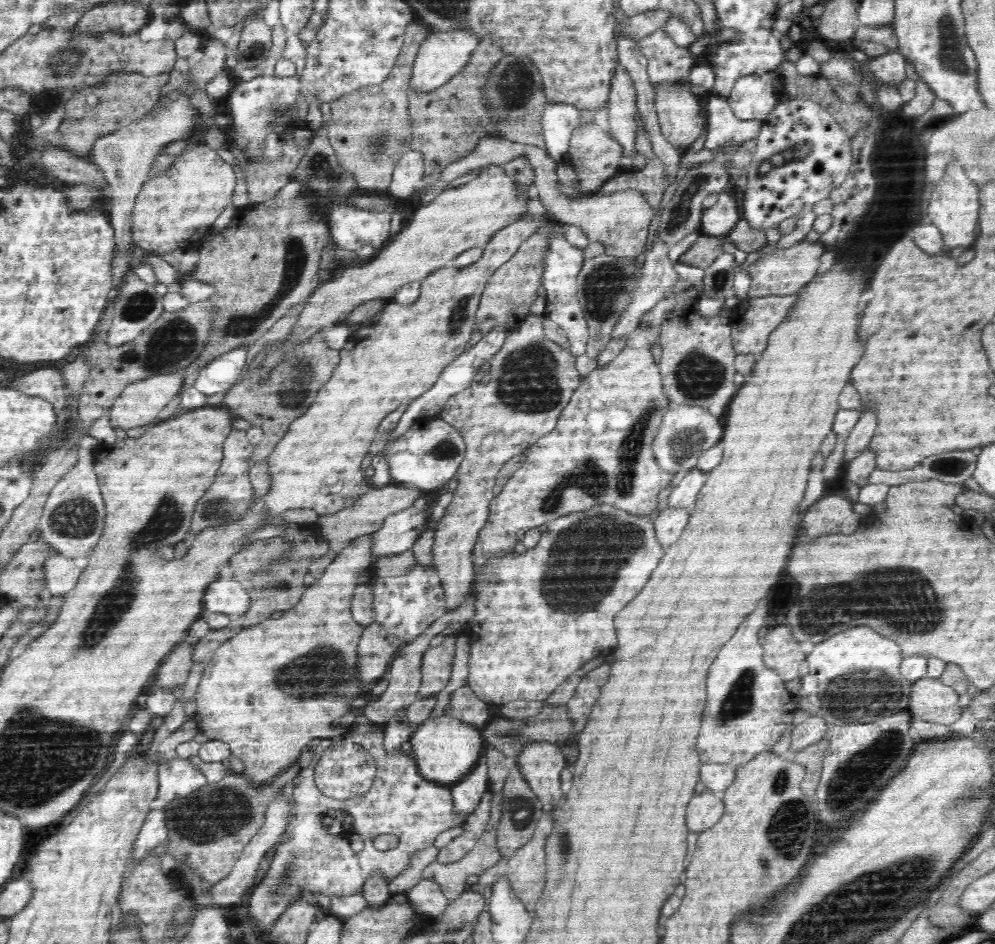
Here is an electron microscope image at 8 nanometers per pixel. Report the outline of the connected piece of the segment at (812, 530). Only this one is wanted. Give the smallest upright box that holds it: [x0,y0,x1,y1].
[804,494,863,538]

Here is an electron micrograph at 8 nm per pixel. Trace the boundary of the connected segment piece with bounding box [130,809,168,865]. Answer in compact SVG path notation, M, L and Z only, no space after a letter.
M151 809L142 824L142 830L137 834L136 842L131 851L131 864L137 863L146 853L161 848L160 842L168 838L168 828L166 828L166 811L164 809Z

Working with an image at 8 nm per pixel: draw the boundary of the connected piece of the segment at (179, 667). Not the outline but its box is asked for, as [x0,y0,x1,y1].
[156,644,192,688]

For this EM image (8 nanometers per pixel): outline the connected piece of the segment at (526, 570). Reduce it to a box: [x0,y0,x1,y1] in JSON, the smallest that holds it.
[466,504,664,704]

